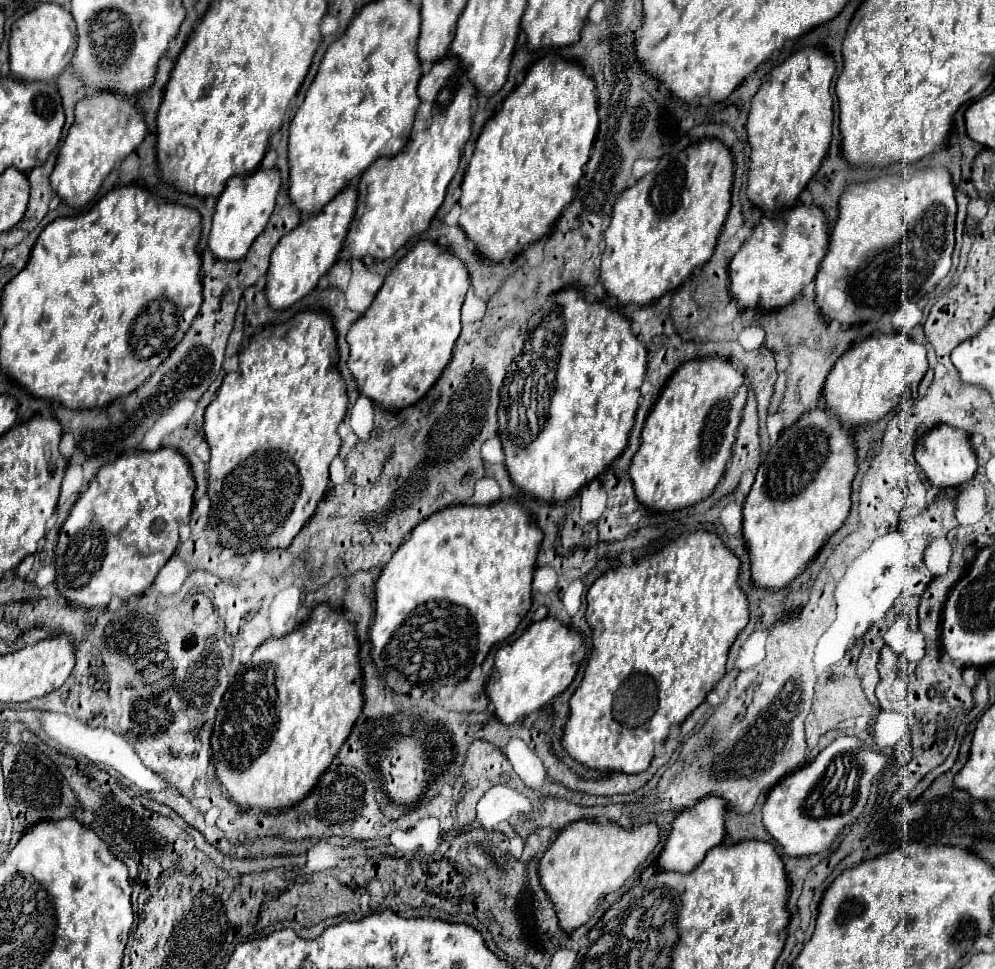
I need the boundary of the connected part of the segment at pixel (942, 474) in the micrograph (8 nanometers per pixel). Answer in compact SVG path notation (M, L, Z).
M937 424L917 440L917 464L921 466L925 478L937 488L957 488L963 482L969 482L977 470L977 458L971 448L969 434L955 426Z

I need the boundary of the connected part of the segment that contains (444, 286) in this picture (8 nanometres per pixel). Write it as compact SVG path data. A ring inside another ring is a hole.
M419 242L391 274L385 278L385 284L377 292L371 308L351 326L349 330L349 360L347 368L351 370L359 394L365 394L375 404L383 408L407 408L419 402L429 388L439 380L443 368L451 360L451 350L455 340L461 334L461 304L469 290L469 274L461 260L449 250L439 248L433 242Z

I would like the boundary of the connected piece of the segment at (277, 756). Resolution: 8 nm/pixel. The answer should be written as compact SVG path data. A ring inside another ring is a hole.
M319 604L311 618L285 638L267 640L227 688L211 734L213 774L225 786L229 798L243 808L259 808L263 812L291 808L301 802L351 734L363 708L361 684L355 626L343 612L327 604Z

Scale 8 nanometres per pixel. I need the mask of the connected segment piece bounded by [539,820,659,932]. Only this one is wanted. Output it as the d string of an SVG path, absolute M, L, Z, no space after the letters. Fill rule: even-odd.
M579 820L561 830L539 860L539 882L553 902L559 928L571 932L583 926L597 912L605 896L619 890L625 880L643 864L657 842L659 828L655 824L625 830L615 824Z

